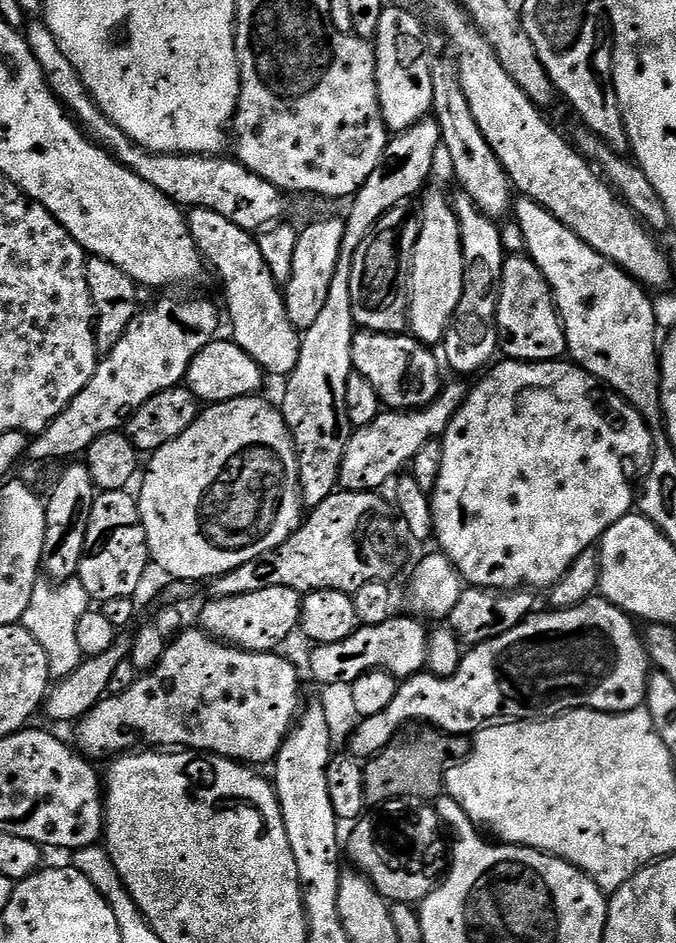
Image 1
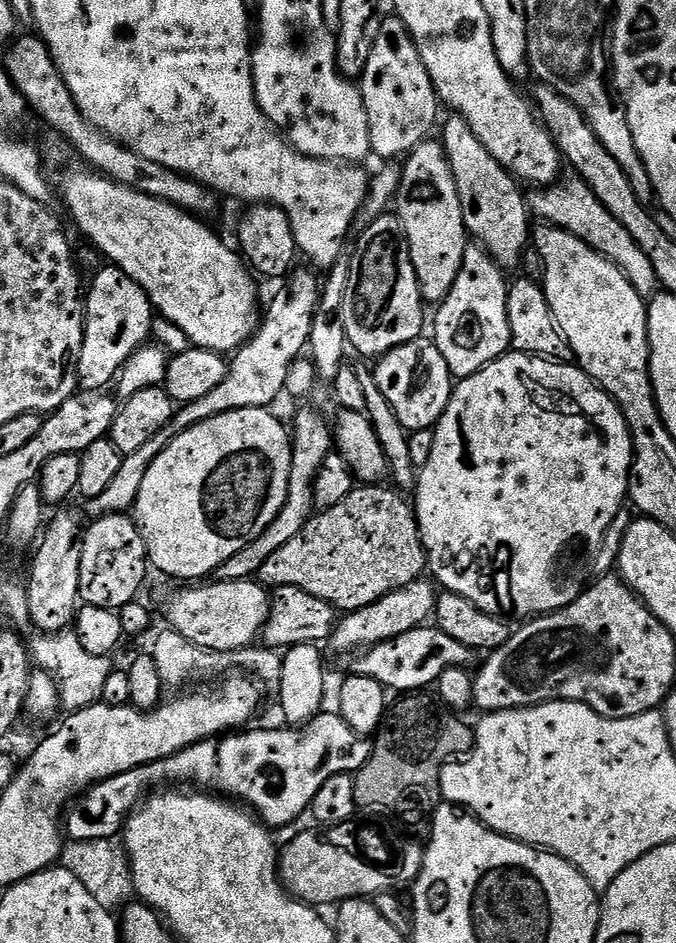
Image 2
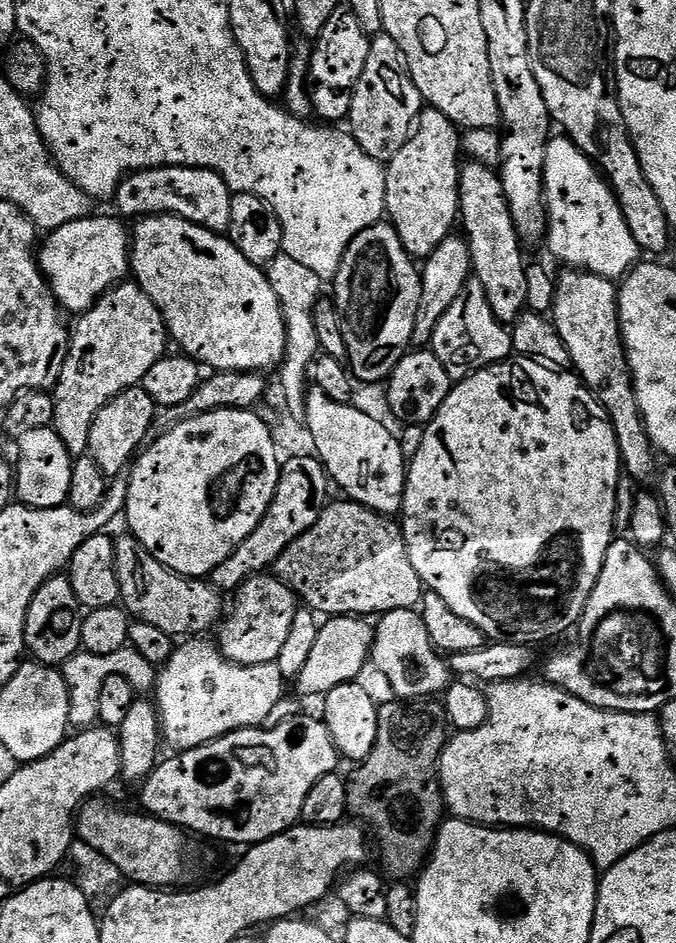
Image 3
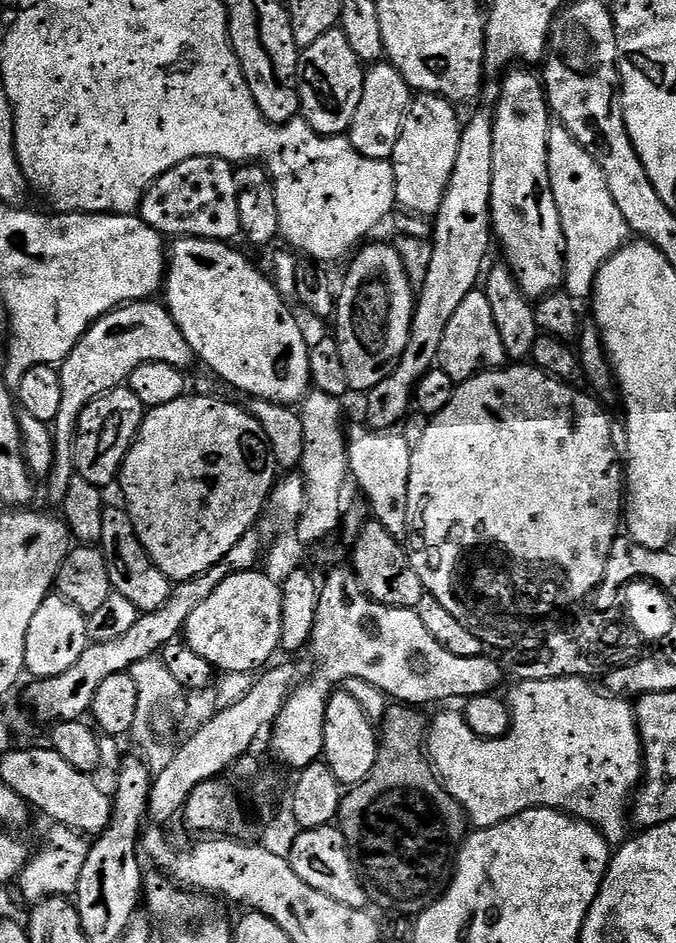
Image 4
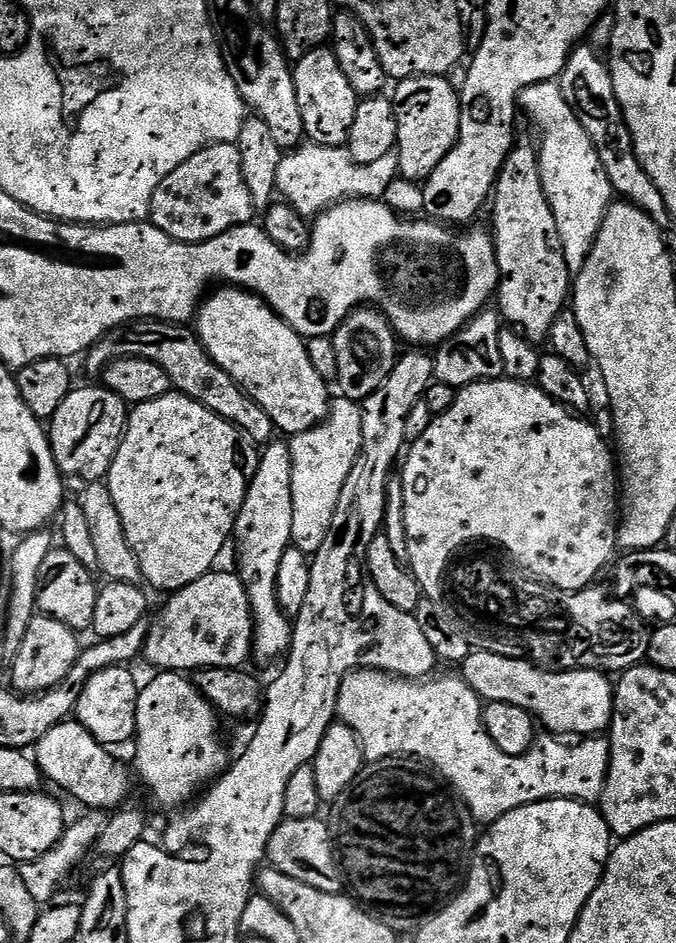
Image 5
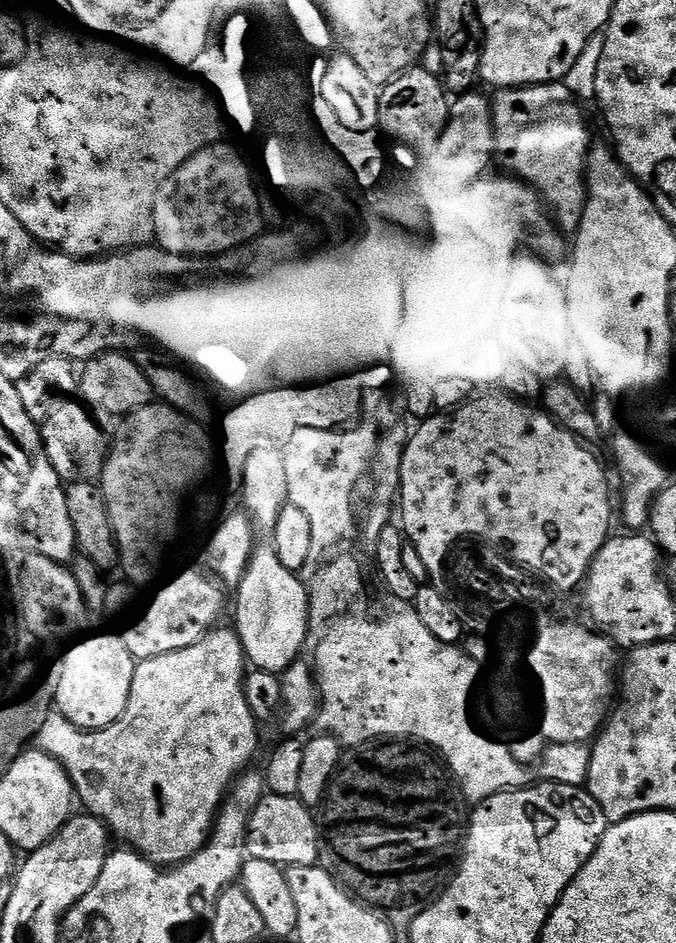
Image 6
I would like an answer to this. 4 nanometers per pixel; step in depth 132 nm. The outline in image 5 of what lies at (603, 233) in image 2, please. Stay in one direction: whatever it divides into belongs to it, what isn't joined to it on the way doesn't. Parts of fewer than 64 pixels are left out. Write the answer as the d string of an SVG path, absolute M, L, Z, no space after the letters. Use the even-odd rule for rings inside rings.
M547 80L524 88L518 104L523 115L525 112L540 131L540 181L546 190L550 210L554 210L554 222L558 222L558 238L562 242L566 266L569 272L578 273L582 266L586 266L586 258L594 246L608 207L614 202L612 183L606 178L606 166L602 166L602 158L590 134L586 134L570 102L566 102L559 83Z

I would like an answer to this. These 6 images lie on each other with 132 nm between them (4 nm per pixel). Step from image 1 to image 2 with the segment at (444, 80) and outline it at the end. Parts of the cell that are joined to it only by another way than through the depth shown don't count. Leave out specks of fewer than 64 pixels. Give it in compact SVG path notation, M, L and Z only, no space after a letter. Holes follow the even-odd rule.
M449 115L444 124L444 153L450 162L454 182L458 186L458 198L462 202L464 228L475 243L482 245L494 258L499 268L519 269L524 249L530 244L530 204L520 193L521 185L515 176L503 168L482 146L474 130L461 116Z

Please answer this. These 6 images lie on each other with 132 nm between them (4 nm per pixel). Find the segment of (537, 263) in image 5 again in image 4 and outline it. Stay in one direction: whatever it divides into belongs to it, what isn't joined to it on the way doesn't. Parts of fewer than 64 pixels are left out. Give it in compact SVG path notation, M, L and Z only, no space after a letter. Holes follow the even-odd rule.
M516 66L503 73L500 97L494 107L492 137L494 138L494 170L490 206L492 207L492 231L495 243L504 251L503 259L514 274L522 294L537 302L564 286L564 235L562 218L558 218L558 202L554 202L554 190L550 186L548 169L548 139L554 117L548 107L541 77L524 66Z

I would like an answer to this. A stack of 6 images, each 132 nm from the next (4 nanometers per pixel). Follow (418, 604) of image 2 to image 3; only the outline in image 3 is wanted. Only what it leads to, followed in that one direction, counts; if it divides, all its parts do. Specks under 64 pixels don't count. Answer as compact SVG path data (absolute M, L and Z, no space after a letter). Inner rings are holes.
M334 616L325 619L320 626L318 642L306 658L306 666L297 674L294 681L295 691L302 695L322 694L327 696L334 686L353 683L356 676L369 663L372 644L375 642L376 629L371 619L362 616Z

